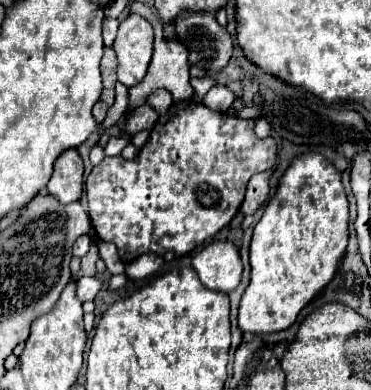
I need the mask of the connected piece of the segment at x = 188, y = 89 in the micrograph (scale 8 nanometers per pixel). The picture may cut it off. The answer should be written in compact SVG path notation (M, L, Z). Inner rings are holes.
M161 39L161 41L155 41L155 51L153 51L153 59L151 59L151 65L147 69L147 75L143 77L141 83L137 83L135 87L129 89L129 105L127 105L127 111L117 119L115 127L117 129L123 129L129 115L133 113L133 109L137 109L139 105L145 105L149 95L157 89L171 89L171 95L175 101L187 101L193 97L193 87L189 83L189 61L187 61L187 49L183 49L183 45L179 45L177 41L167 41L167 39Z

